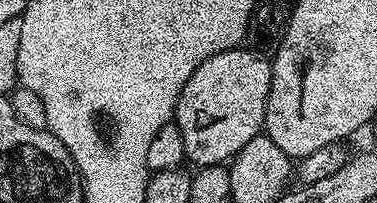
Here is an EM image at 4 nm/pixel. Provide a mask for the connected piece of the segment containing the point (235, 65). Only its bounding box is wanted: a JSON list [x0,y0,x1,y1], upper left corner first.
[174,47,272,167]

